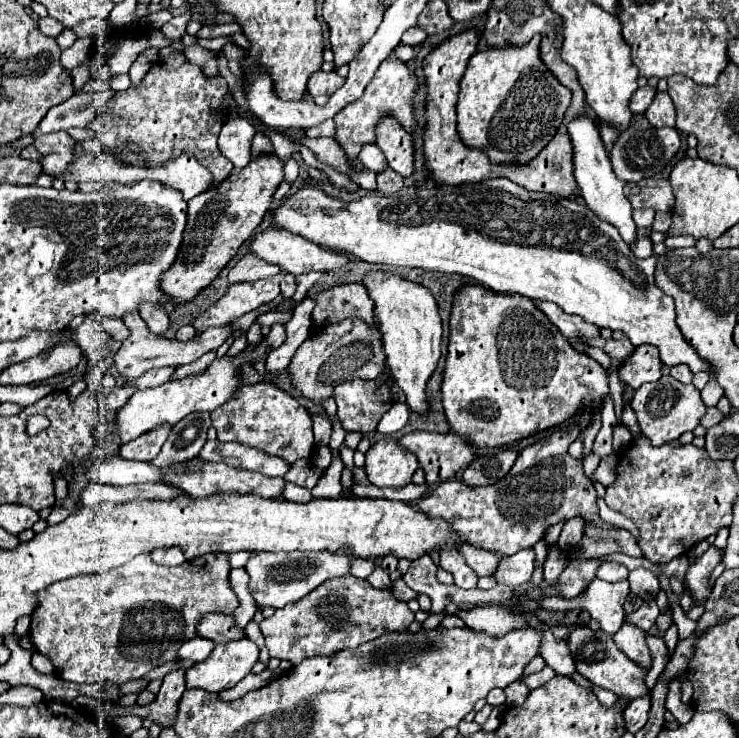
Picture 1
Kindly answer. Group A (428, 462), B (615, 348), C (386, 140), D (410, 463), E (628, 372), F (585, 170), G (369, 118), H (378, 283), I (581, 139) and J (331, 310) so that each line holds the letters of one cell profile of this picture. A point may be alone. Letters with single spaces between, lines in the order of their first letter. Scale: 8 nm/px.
A
B
C
D
E
F I
G
H
J

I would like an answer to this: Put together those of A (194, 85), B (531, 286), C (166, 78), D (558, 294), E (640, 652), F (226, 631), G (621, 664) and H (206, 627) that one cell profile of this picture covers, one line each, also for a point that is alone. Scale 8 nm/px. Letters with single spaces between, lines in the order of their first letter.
A C
B D
E
F H
G

